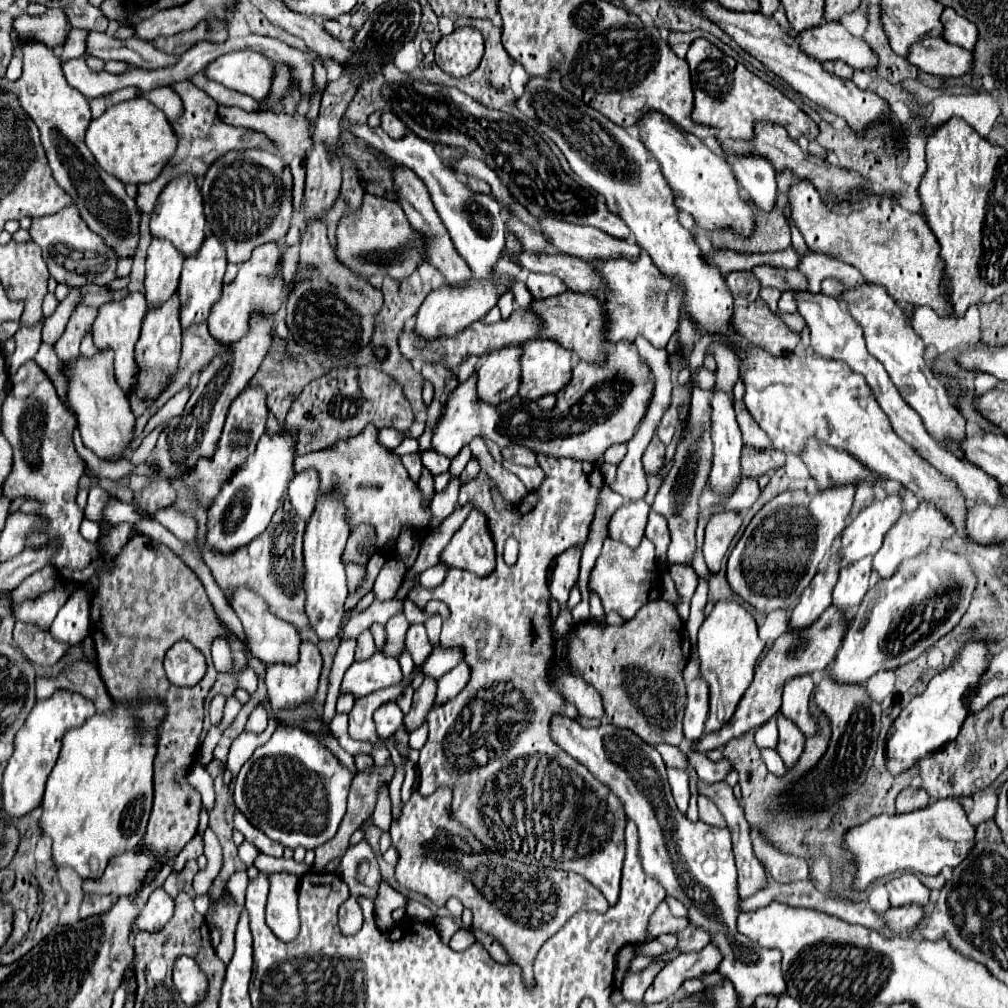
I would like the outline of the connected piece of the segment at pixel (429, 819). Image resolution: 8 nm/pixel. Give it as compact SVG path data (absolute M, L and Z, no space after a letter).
M440 788L426 798L414 792L406 804L402 802L400 816L390 826L392 846L398 850L396 880L402 888L428 896L436 906L446 906L450 896L458 898L464 908L472 910L474 928L494 936L512 962L522 966L526 986L534 986L530 964L540 946L576 912L606 912L608 902L576 872L530 866L486 850L452 818L446 810L446 798L452 798L452 790Z

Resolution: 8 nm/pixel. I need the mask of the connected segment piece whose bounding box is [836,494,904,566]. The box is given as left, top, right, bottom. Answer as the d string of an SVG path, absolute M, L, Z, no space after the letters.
M890 494L884 502L872 502L866 506L840 534L838 556L842 566L850 566L852 562L874 556L880 550L884 534L892 528L892 524L900 518L904 504L896 494Z

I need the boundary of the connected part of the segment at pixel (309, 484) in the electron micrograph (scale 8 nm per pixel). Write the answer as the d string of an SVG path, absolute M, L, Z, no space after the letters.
M308 468L304 472L298 472L290 480L288 496L290 496L290 502L296 510L296 514L302 520L308 520L312 516L312 512L316 508L316 500L318 500L318 474L316 474L316 470Z

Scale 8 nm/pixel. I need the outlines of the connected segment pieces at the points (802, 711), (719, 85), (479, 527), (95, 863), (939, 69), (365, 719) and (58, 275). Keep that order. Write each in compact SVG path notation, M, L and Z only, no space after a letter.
M802 674L786 682L784 686L784 702L782 702L782 714L798 724L798 728L804 732L804 736L812 736L816 732L816 722L810 718L808 712L808 698L812 694L812 676Z
M698 38L690 44L686 62L690 64L690 72L692 72L692 88L694 88L692 120L694 122L708 124L718 130L726 130L726 134L732 140L754 140L756 122L778 124L788 130L788 136L792 140L798 140L800 136L806 136L808 140L816 140L820 128L806 112L802 112L778 88L770 86L768 82L752 74L744 64L736 62L732 56L726 56L718 46L714 46L706 38Z
M470 512L466 522L458 528L458 532L444 548L440 560L450 568L464 568L468 572L474 572L476 576L492 574L492 570L496 568L496 550L492 530L484 512Z
M146 702L142 708L130 708L126 704L118 704L116 710L104 714L104 716L94 714L84 726L70 730L70 734L62 738L62 750L60 750L58 762L52 768L48 782L46 782L46 790L44 790L44 798L42 798L42 816L40 816L42 834L52 838L52 860L54 860L56 868L70 866L78 872L80 878L96 878L96 876L100 876L100 872L104 872L104 866L108 864L110 858L132 850L132 846L136 846L140 842L140 838L146 832L146 824L148 824L148 816L150 816L150 808L152 808L152 762L154 762L154 754L156 754L154 752L156 750L156 730L146 730L146 722L160 722L162 718L164 718L164 708L158 702Z
M924 38L916 42L908 60L934 76L964 76L974 68L972 52L944 42L944 38Z
M412 676L404 678L400 682L400 686L390 686L384 690L376 690L364 698L358 698L354 708L350 710L350 724L348 724L350 738L354 738L354 740L376 740L374 720L372 720L374 710L388 700L396 700L402 694L402 688L410 682L412 682Z
M66 206L50 216L40 216L32 220L30 226L32 240L42 248L44 262L56 282L64 282L68 286L86 286L86 284L110 284L116 278L118 256L112 248L106 246L104 238L88 228L88 224L80 218L76 206Z

